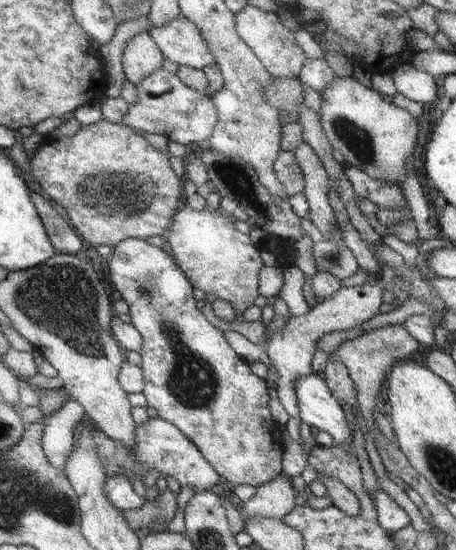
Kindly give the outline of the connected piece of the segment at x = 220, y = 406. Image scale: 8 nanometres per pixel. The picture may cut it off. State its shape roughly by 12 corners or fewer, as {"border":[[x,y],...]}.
{"border":[[127,239],[110,280],[142,393],[233,485],[282,474],[268,386],[168,252]]}

